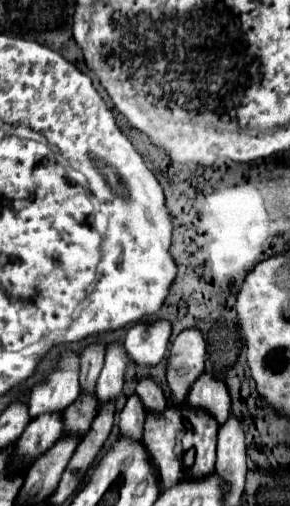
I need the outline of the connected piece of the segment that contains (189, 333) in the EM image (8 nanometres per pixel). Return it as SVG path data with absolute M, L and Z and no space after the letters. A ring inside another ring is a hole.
M187 328L173 340L167 360L167 384L171 388L169 406L177 406L177 402L185 400L189 386L205 370L205 358L207 350L199 328Z

